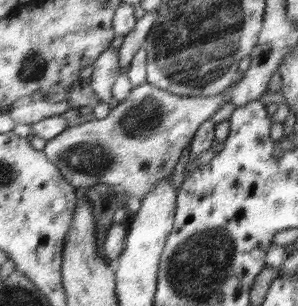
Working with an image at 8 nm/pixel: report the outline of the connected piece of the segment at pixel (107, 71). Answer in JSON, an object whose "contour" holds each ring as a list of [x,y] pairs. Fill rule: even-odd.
{"contour":[[[112,48],[103,51],[92,67],[91,88],[93,88],[95,96],[99,96],[102,102],[107,103],[112,97],[111,86],[121,71],[118,64],[118,52]]]}

